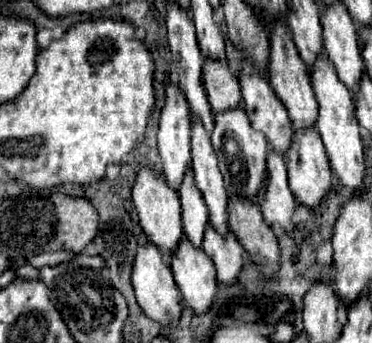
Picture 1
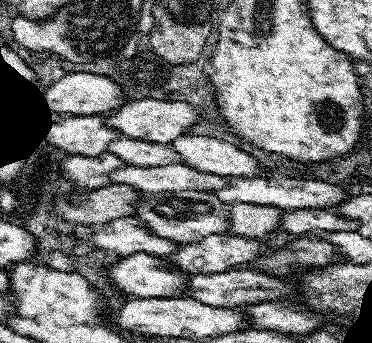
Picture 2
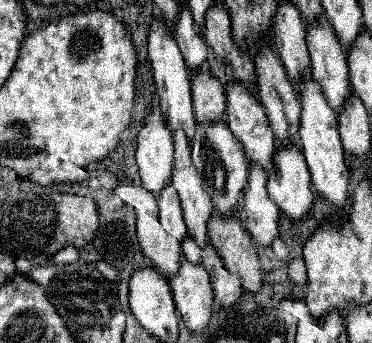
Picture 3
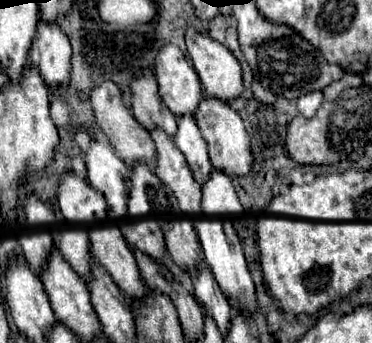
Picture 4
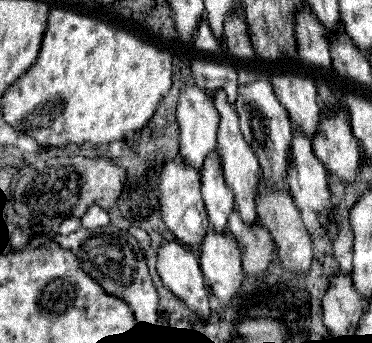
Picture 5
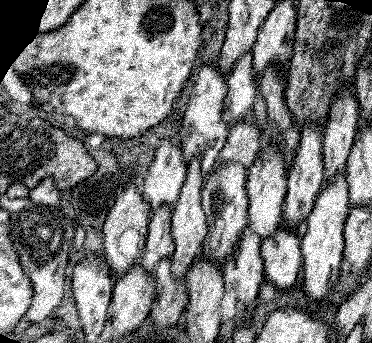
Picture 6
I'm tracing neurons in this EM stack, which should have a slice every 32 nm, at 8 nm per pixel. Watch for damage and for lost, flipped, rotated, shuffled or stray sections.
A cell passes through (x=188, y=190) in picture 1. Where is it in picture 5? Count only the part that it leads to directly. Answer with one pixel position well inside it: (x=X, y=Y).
(x=220, y=206)

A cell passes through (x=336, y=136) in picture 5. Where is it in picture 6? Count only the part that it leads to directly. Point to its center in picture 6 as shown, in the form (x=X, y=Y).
(x=281, y=256)

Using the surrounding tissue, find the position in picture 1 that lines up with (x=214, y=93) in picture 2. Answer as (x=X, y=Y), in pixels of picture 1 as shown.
(x=116, y=169)

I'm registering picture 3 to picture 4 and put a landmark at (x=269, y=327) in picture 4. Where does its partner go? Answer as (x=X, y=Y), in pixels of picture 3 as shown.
(x=141, y=11)

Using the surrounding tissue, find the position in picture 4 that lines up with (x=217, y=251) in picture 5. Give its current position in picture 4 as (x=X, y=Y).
(x=181, y=89)

